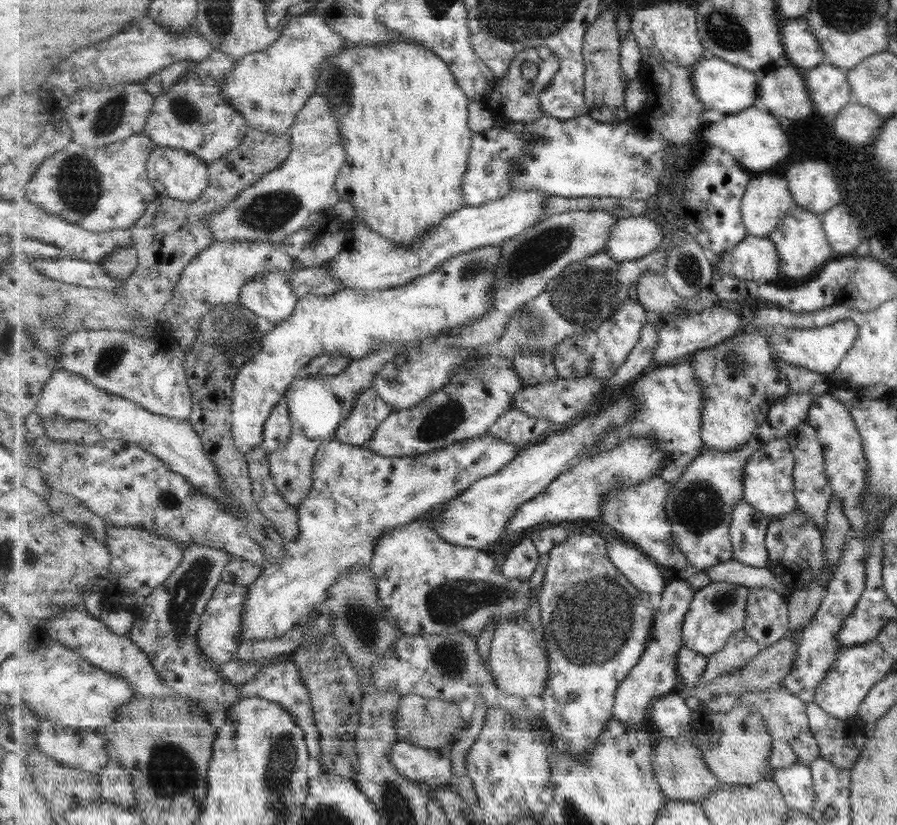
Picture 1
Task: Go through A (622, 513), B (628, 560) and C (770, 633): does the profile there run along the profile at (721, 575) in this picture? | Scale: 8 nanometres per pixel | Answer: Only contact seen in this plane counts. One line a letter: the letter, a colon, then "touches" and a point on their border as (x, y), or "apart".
A: touches (709, 576)
B: apart
C: touches (769, 588)

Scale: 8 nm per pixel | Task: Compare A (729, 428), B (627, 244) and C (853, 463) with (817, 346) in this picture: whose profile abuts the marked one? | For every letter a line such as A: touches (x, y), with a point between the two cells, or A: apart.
A: touches (767, 341)
B: apart
C: apart

